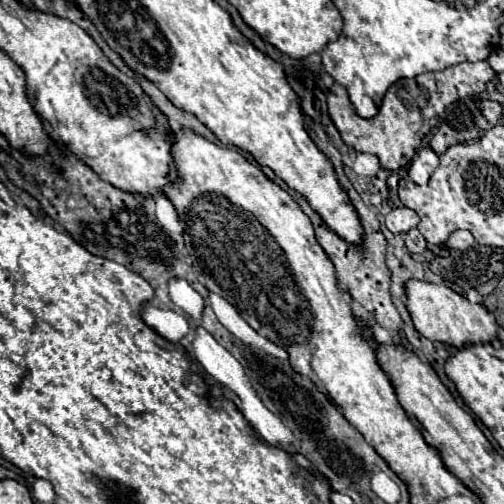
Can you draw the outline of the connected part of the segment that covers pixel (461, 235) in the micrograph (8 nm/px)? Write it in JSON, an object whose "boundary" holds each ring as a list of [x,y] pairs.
{"boundary":[[[456,230],[450,238],[448,238],[448,242],[446,242],[446,246],[448,248],[456,248],[456,250],[466,250],[466,248],[470,248],[470,246],[474,246],[474,236],[468,232],[468,230]]]}

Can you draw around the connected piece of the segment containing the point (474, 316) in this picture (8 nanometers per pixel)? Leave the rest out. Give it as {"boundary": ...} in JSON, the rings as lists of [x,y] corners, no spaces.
{"boundary":[[[406,280],[406,308],[414,320],[416,330],[428,340],[438,340],[450,346],[462,346],[466,342],[490,342],[496,338],[498,324],[494,314],[482,304],[470,304],[464,296],[456,294],[448,286],[432,284],[424,280]]]}

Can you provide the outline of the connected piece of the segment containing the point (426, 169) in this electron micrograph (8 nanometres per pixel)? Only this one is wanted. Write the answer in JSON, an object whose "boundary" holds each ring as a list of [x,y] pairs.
{"boundary":[[[426,146],[426,148],[420,148],[420,152],[416,152],[416,156],[412,158],[410,162],[410,168],[408,168],[408,178],[416,184],[426,184],[432,176],[432,172],[436,170],[438,166],[438,156],[436,152]]]}

